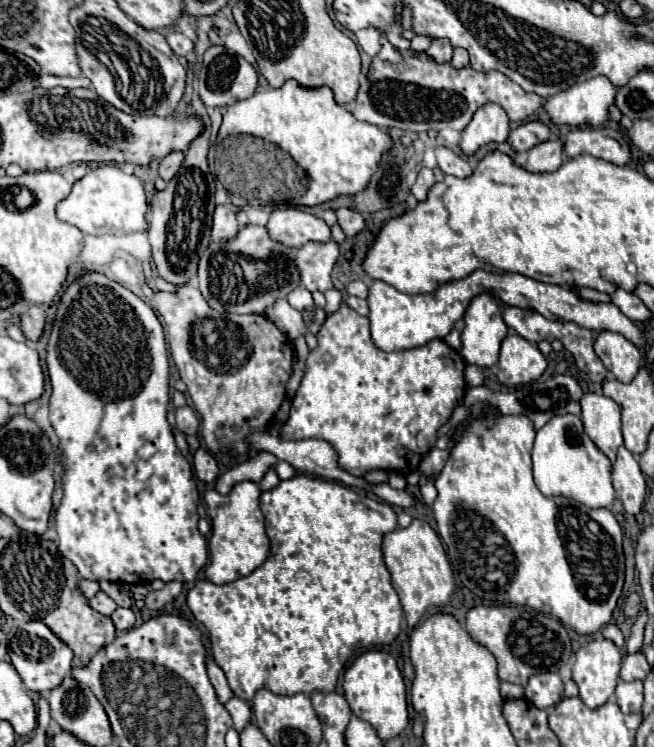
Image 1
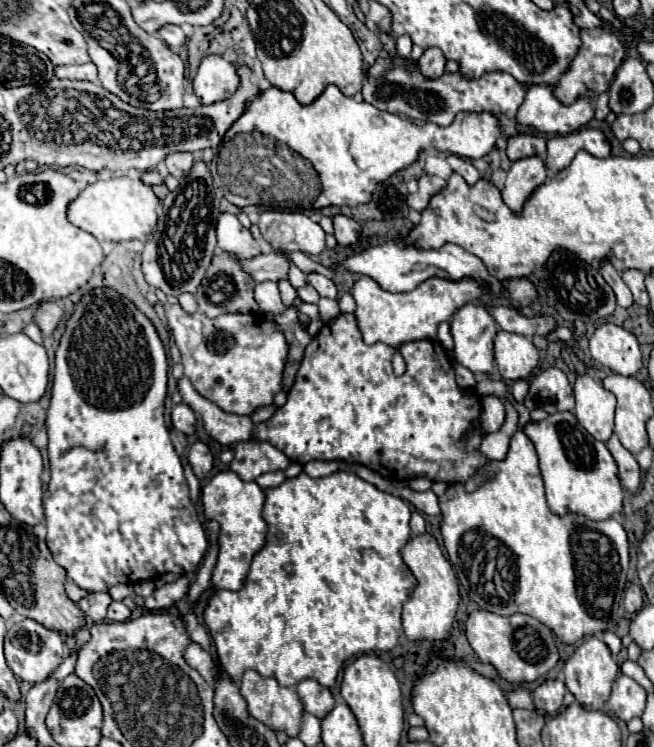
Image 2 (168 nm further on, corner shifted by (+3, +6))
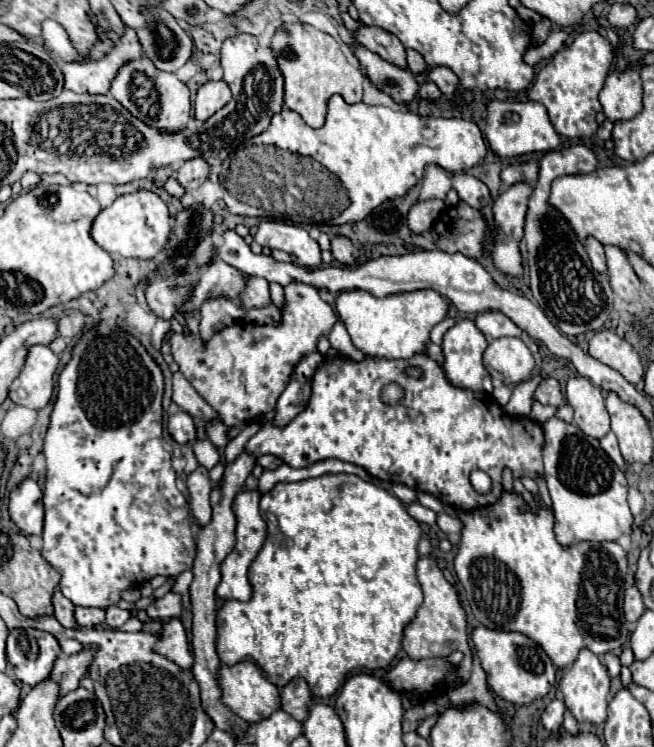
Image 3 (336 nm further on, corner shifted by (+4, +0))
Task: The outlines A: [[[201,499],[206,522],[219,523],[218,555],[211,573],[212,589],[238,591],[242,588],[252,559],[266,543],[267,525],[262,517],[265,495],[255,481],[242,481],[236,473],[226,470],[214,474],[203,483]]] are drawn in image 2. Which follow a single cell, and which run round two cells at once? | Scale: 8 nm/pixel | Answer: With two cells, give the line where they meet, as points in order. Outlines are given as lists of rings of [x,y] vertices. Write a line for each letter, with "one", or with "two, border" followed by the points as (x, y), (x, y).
A: one

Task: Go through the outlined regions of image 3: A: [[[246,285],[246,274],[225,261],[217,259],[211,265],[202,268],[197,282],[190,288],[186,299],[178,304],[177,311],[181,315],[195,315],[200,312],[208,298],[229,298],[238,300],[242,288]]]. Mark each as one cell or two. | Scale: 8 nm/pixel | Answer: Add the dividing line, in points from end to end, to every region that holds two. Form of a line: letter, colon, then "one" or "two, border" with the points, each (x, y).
A: one

